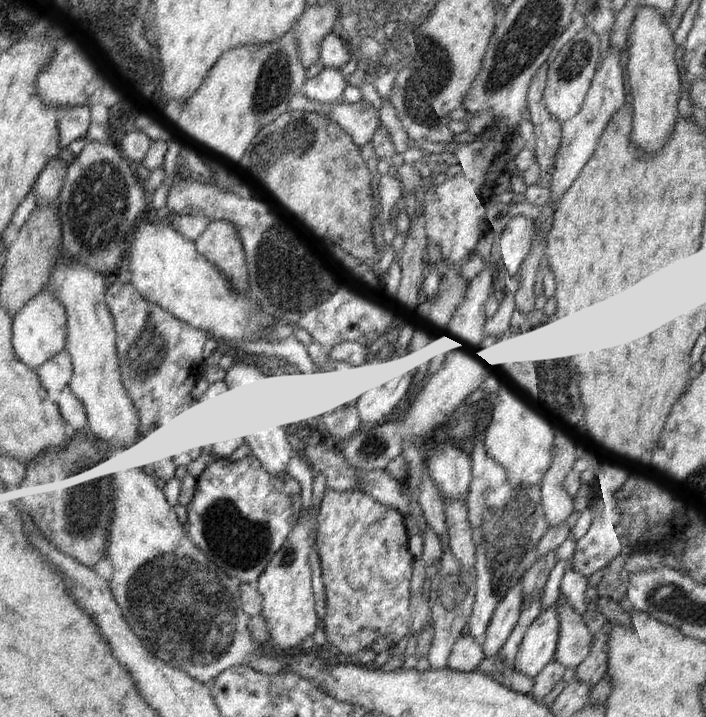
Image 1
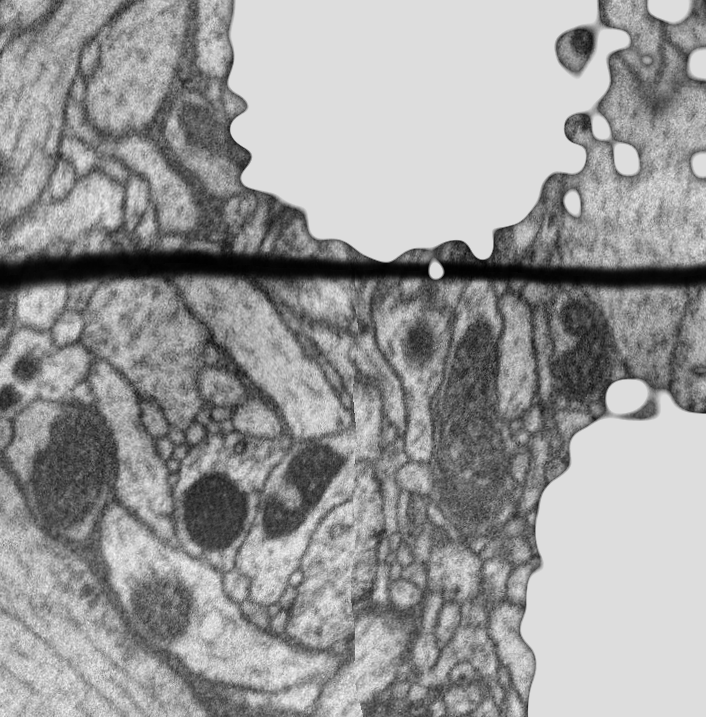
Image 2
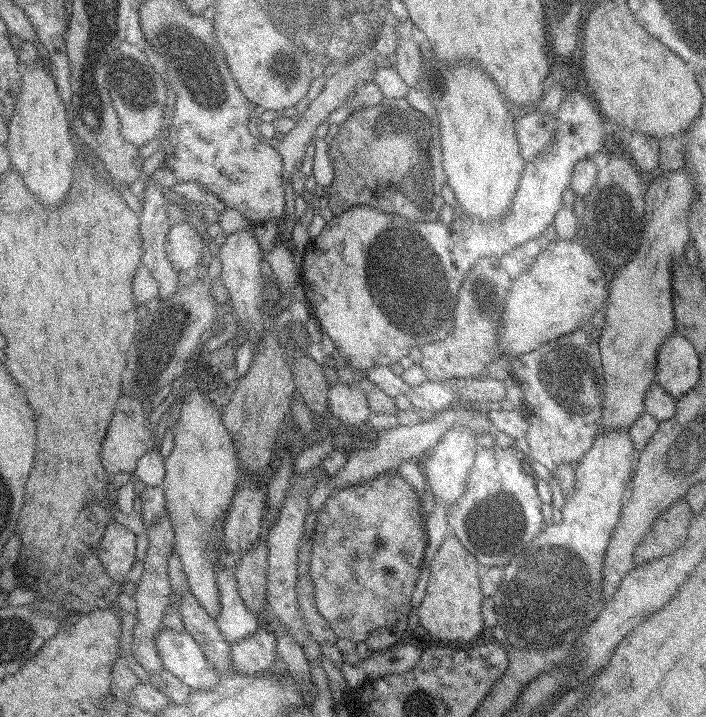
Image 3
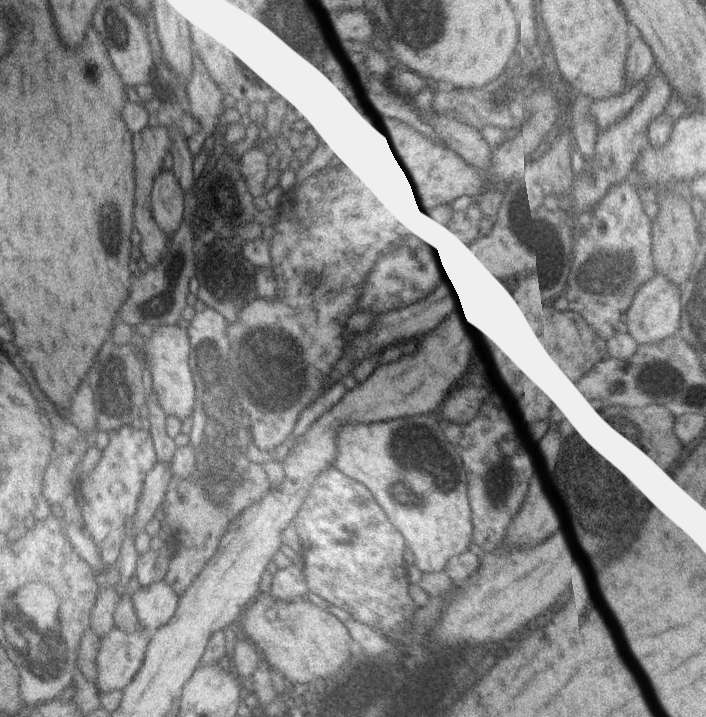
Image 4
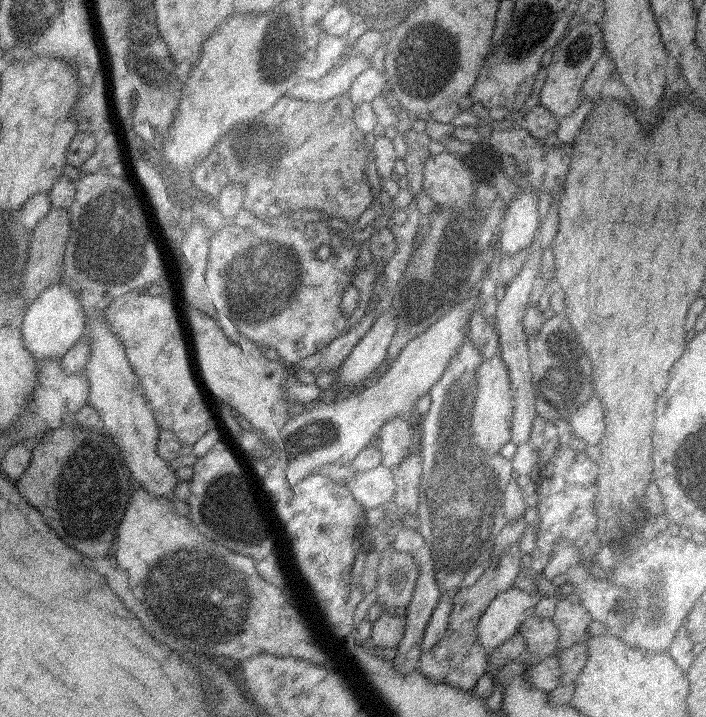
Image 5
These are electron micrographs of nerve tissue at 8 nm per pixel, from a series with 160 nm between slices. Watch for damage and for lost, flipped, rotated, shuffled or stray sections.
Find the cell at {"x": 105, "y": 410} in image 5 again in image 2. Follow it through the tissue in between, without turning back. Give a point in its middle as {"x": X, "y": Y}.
{"x": 141, "y": 488}

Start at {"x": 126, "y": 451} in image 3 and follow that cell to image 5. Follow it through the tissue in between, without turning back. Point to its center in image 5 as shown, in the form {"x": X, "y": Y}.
{"x": 588, "y": 424}

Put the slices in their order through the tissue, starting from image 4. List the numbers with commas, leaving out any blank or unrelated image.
4, 2, 5, 1, 3

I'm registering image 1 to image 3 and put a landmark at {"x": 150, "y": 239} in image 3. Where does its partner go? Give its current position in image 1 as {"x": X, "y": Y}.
{"x": 545, "y": 231}

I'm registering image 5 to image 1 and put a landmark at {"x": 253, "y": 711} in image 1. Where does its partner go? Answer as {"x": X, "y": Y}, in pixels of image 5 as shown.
{"x": 274, "y": 688}

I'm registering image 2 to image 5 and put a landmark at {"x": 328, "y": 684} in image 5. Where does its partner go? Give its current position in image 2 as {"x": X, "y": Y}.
{"x": 268, "y": 698}

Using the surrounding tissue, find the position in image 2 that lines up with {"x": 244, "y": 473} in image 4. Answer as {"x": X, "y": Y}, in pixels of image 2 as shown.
{"x": 440, "y": 466}

